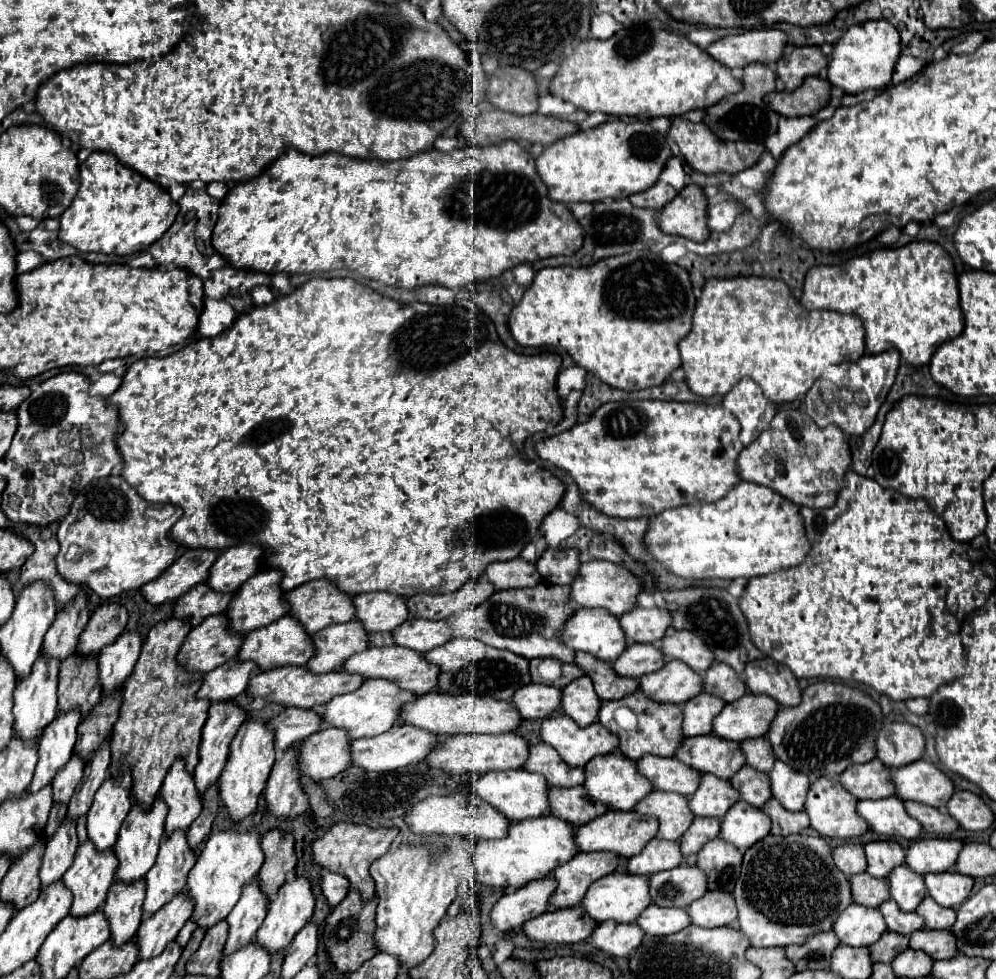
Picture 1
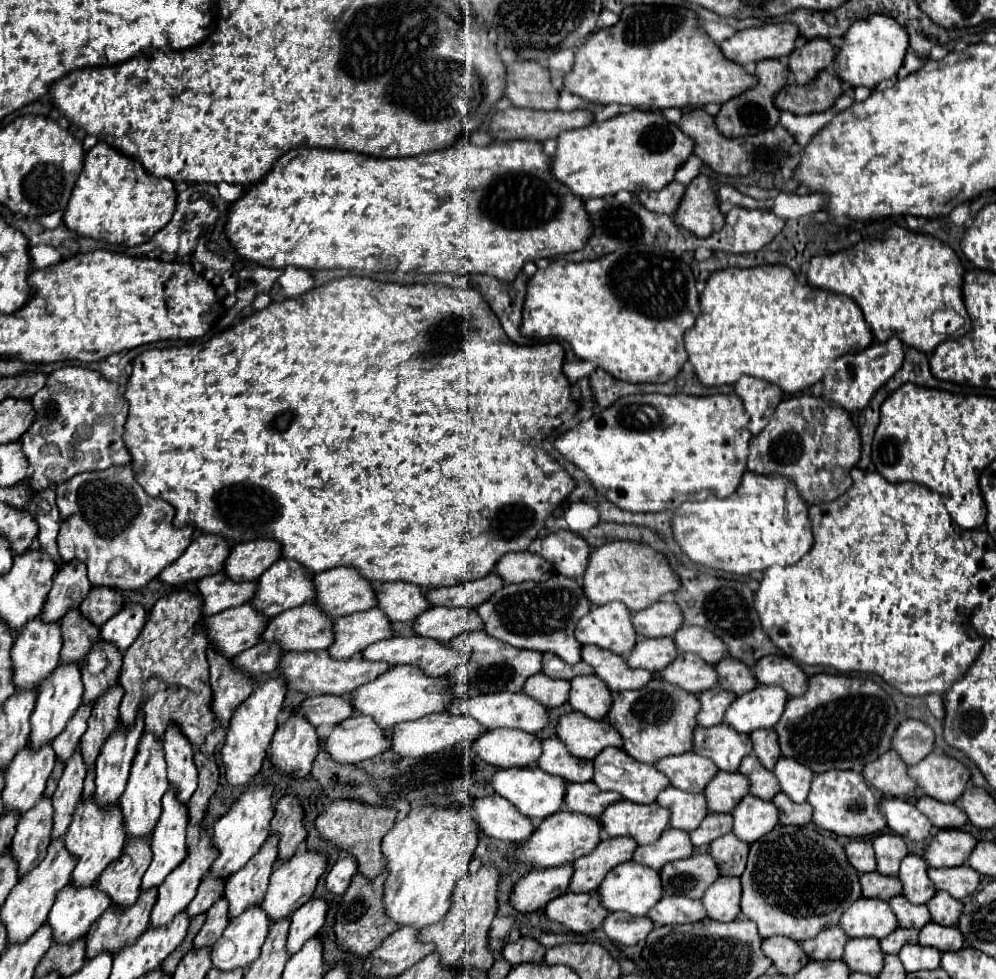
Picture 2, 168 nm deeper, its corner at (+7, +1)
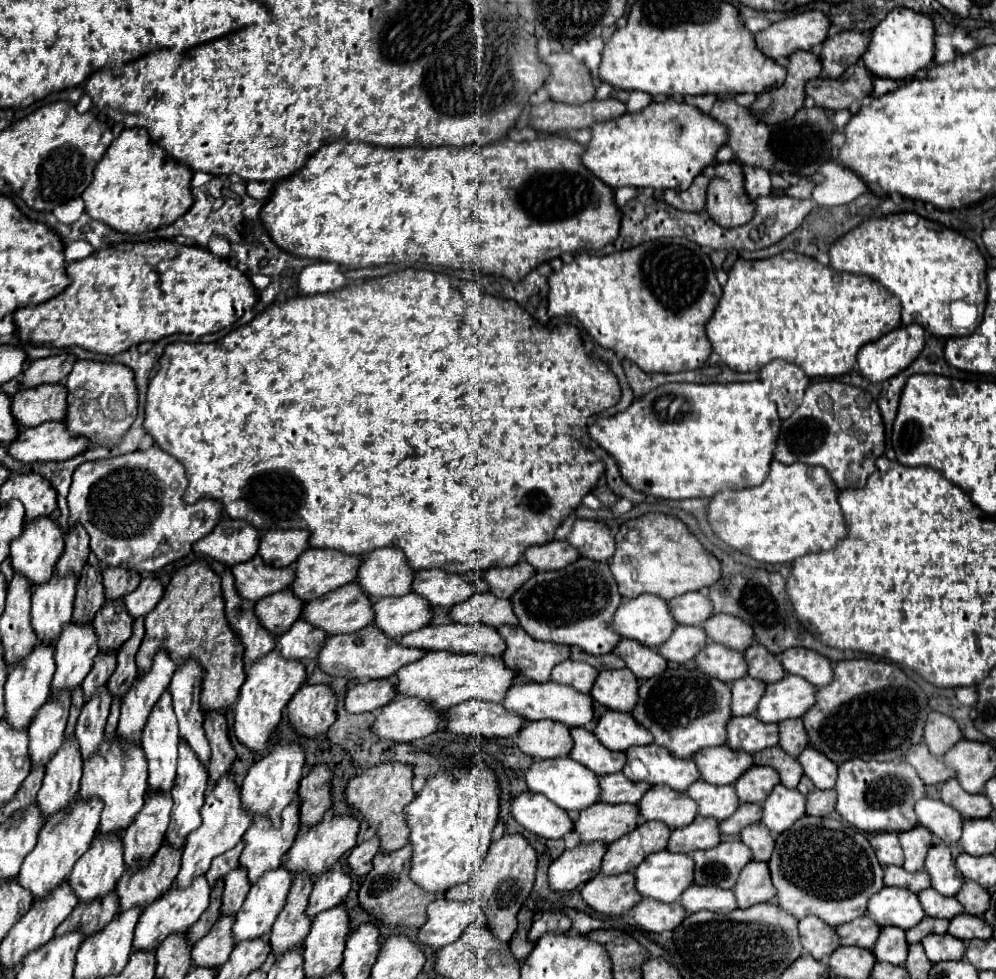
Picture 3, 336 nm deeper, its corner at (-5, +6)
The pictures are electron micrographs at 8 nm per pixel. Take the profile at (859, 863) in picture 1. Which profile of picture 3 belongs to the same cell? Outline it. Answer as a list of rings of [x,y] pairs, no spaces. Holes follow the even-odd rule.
[[[882,832],[870,838],[872,848],[876,850],[876,856],[880,860],[882,866],[902,866],[904,864],[904,854],[902,854],[902,846],[898,840],[896,832]]]

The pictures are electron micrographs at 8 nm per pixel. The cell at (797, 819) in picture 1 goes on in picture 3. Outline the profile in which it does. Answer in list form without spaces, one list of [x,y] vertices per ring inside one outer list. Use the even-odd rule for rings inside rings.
[[[802,776],[798,790],[808,798],[808,816],[826,816],[836,808],[836,790],[818,790],[808,776]]]

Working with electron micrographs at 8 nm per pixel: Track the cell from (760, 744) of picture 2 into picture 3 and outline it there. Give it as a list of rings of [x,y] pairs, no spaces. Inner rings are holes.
[[[802,718],[782,720],[780,722],[780,748],[790,756],[798,756],[808,746],[808,732]]]

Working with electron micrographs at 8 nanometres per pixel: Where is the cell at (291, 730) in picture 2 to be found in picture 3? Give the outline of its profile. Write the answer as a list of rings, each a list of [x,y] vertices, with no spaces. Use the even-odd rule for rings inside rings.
[[[304,684],[288,702],[286,710],[296,732],[318,736],[336,720],[338,696],[330,684]]]

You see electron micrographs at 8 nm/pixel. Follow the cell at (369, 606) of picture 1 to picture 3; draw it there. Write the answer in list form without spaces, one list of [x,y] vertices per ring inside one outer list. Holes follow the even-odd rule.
[[[418,570],[412,590],[420,596],[424,596],[432,606],[454,606],[464,602],[476,592],[486,592],[486,582],[468,582],[460,574],[442,572],[436,570]]]

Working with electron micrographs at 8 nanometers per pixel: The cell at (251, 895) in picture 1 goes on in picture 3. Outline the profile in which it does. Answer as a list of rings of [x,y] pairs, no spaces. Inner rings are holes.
[[[300,798],[294,800],[294,802],[290,802],[290,804],[282,810],[280,818],[282,818],[282,824],[280,824],[280,828],[276,828],[270,818],[266,818],[266,816],[256,816],[256,818],[252,820],[252,826],[250,826],[250,828],[244,832],[244,836],[242,836],[242,840],[244,840],[244,850],[242,850],[242,854],[240,854],[240,864],[246,866],[250,882],[258,880],[264,872],[268,872],[268,870],[272,870],[272,868],[278,868],[278,866],[282,864],[282,856],[290,850],[290,846],[292,846],[292,842],[294,842],[294,838],[296,838],[296,834],[298,834],[298,830],[300,830]]]

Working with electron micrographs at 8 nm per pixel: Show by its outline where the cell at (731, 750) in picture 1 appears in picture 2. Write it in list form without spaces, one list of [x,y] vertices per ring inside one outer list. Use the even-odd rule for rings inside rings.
[[[716,725],[694,729],[692,753],[712,759],[720,771],[734,773],[738,771],[740,761],[752,753],[752,743],[748,735],[740,735],[726,725]]]

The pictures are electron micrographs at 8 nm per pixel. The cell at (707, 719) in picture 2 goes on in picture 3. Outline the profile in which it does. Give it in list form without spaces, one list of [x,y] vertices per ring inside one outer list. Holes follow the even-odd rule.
[[[744,676],[734,680],[732,684],[732,714],[734,716],[748,716],[756,712],[760,698],[764,696],[766,682]]]

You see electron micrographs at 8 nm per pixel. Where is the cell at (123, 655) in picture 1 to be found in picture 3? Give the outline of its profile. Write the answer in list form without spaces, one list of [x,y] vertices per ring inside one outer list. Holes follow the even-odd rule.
[[[144,576],[138,588],[124,596],[124,602],[132,618],[136,618],[136,616],[146,616],[162,596],[164,596],[164,586],[160,584],[160,580],[156,580],[154,576]]]

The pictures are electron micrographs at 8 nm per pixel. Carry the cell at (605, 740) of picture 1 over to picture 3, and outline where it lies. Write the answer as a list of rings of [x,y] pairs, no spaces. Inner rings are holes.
[[[608,710],[600,718],[594,734],[610,750],[626,750],[630,746],[644,746],[654,742],[654,736],[644,726],[640,726],[632,718],[632,714],[624,714],[616,710]]]

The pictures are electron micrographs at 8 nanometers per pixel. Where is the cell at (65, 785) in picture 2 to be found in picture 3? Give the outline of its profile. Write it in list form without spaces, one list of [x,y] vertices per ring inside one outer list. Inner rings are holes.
[[[100,686],[96,694],[82,706],[82,712],[76,722],[76,738],[80,740],[80,750],[84,760],[90,758],[102,742],[106,718],[110,714],[110,702],[112,694],[108,686]]]

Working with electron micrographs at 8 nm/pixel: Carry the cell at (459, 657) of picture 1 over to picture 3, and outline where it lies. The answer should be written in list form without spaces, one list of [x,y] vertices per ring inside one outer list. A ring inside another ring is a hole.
[[[500,626],[498,632],[508,642],[502,656],[506,666],[534,682],[548,682],[552,668],[570,658],[570,646],[534,640],[520,626]]]

